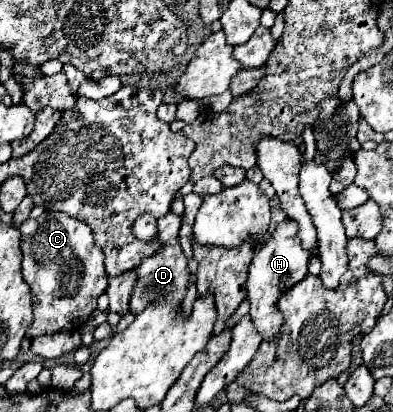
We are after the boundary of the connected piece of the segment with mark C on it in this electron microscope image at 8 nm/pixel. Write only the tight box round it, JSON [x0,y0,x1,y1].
[21,212,107,338]

